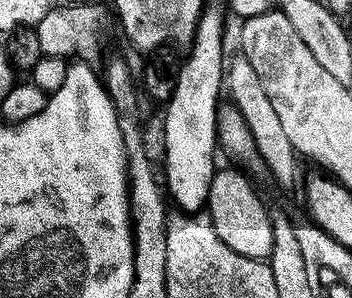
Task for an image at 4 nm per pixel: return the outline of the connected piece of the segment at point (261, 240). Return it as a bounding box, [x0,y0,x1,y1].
[205,167,273,260]

